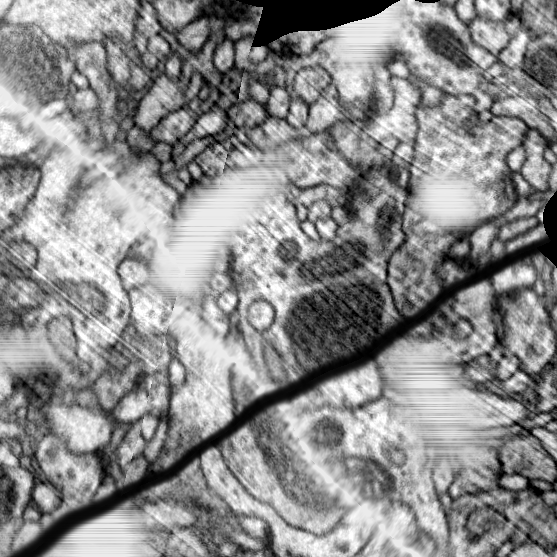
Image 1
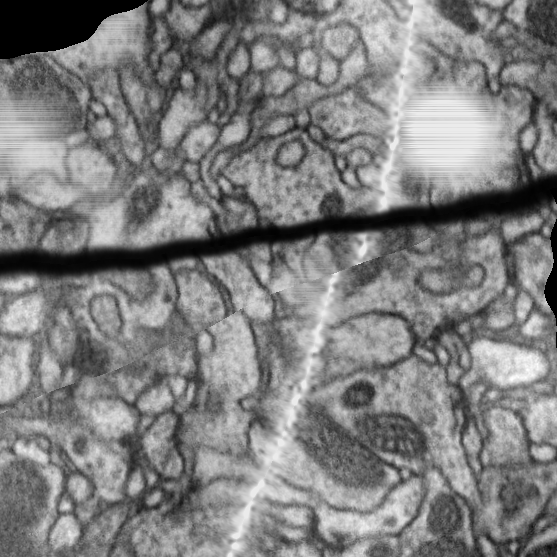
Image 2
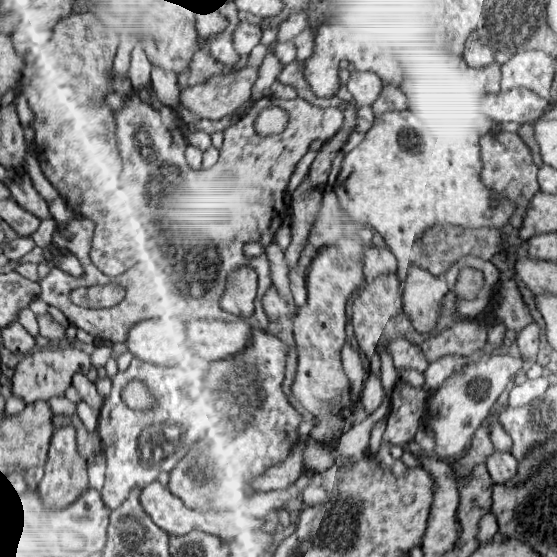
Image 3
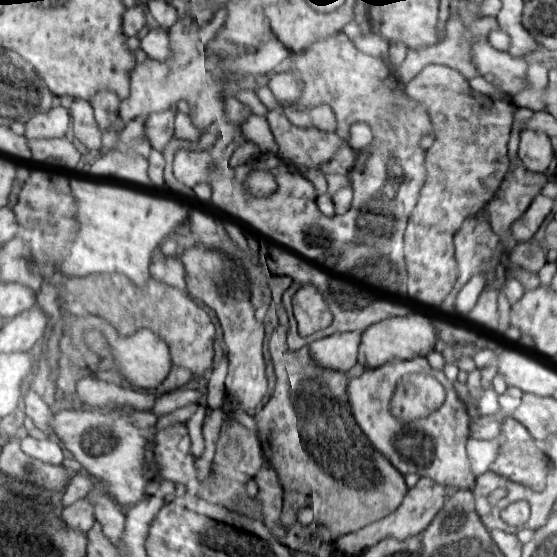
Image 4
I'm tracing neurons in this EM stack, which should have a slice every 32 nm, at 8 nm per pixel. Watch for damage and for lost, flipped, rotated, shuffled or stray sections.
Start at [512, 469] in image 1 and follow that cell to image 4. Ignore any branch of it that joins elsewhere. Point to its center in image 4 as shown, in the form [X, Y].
[541, 417]

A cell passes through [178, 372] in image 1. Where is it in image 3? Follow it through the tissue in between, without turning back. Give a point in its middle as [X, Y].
[352, 364]

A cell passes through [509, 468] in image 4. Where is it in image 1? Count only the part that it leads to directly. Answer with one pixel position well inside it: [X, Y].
[479, 473]

